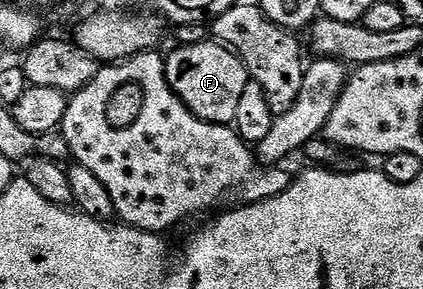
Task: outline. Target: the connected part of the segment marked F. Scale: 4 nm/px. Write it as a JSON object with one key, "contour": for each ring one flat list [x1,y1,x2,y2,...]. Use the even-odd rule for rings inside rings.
{"contour":[[192,43,189,47,180,47,164,64,166,81,175,95,184,102,186,109,207,123,232,125,236,122,238,101,242,101,242,92,250,81,243,61,232,52,232,48,223,43]]}

